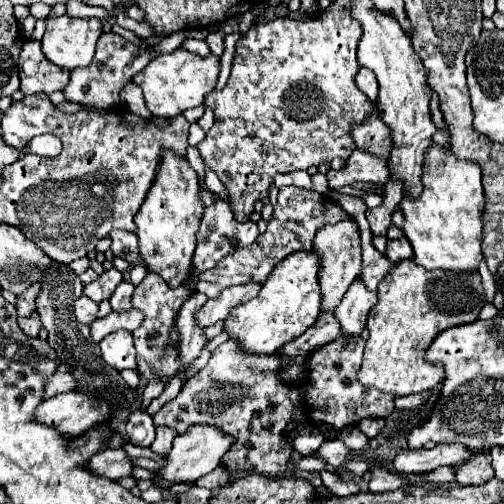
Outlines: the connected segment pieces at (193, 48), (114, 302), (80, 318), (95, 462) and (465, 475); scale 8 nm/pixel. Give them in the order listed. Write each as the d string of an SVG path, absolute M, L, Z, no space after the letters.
M185 39L181 47L189 49L191 53L195 53L195 55L199 55L199 57L201 57L201 55L205 57L205 55L211 53L211 49L207 47L207 43L205 43L205 41L199 41L199 39Z
M123 281L123 283L115 289L113 297L109 299L115 313L123 313L123 311L129 311L129 309L131 309L131 295L133 295L133 289L135 289L135 287L133 287L129 281Z
M81 295L81 297L75 301L75 319L77 319L77 323L81 323L81 325L93 323L93 319L97 319L97 311L99 311L97 303L93 303L93 301L91 301L89 297L85 297L85 295Z
M105 449L91 459L89 467L93 467L97 475L105 475L109 479L121 479L131 475L133 461L127 457L123 449Z
M479 453L471 457L469 461L455 465L453 469L455 469L455 479L459 485L481 485L493 477L489 453Z

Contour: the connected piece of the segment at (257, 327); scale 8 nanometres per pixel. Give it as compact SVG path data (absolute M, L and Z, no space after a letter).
M299 251L285 257L269 273L257 297L241 303L225 319L225 331L237 341L239 349L255 355L271 355L283 345L303 335L319 317L321 291L317 283L317 255Z

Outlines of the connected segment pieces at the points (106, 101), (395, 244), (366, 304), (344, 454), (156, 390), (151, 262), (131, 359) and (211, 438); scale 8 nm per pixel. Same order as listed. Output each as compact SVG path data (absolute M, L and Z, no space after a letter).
M113 31L103 33L97 41L97 53L95 53L93 63L81 71L71 73L69 87L65 87L63 91L65 99L91 105L91 107L99 107L99 109L113 109L119 105L119 91L123 89L123 85L129 83L131 77L139 73L149 61L151 61L151 55L147 51L141 51L137 45L133 45L125 37Z
M407 237L389 241L389 261L391 263L399 263L403 259L413 259L413 247L409 243Z
M355 279L335 311L335 317L341 325L341 335L345 339L353 339L355 335L363 333L369 309L375 303L377 303L377 293L367 291L365 285L359 279Z
M327 439L311 457L321 457L327 463L331 463L333 467L339 467L349 455L351 455L351 451L339 439Z
M161 381L149 382L144 387L142 403L141 403L142 409L147 410L151 401L154 398L157 398L163 392L164 388L165 385Z
M165 151L161 171L147 195L147 201L141 205L135 215L139 251L149 273L161 275L169 287L179 287L187 281L193 271L193 253L197 247L197 231L203 215L203 203L197 195L199 179L197 173L189 167L187 159Z
M115 331L109 339L101 341L101 357L117 371L137 369L133 337L129 331Z
M195 423L187 429L185 435L177 435L173 439L173 449L167 457L167 465L159 475L159 485L167 487L169 483L179 483L179 481L197 481L199 477L203 477L205 473L213 471L221 461L223 455L235 445L233 435L225 433L223 429L215 427L215 425L205 425L205 423Z

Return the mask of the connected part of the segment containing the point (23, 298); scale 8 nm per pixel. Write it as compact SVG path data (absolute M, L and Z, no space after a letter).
M33 283L33 285L29 287L29 291L25 291L25 293L21 293L21 295L17 297L15 307L17 307L17 313L19 313L21 317L31 315L31 313L35 311L35 297L37 297L37 291L39 291L39 285Z

